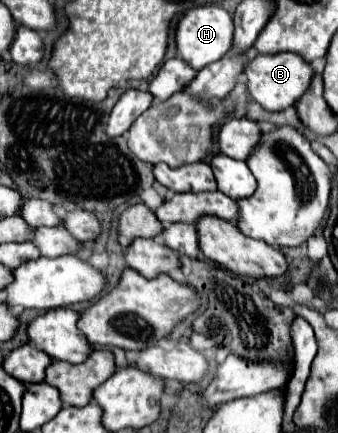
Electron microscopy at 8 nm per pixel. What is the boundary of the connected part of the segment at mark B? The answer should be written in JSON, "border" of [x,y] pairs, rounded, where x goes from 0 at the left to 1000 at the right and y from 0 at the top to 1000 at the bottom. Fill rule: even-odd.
{"border":[[[822,120],[822,125],[757,125],[722,157],[722,171],[734,180],[734,217],[746,231],[757,231],[775,249],[822,259],[864,245],[917,199],[923,185],[923,152],[893,139],[882,125],[864,120]]]}

